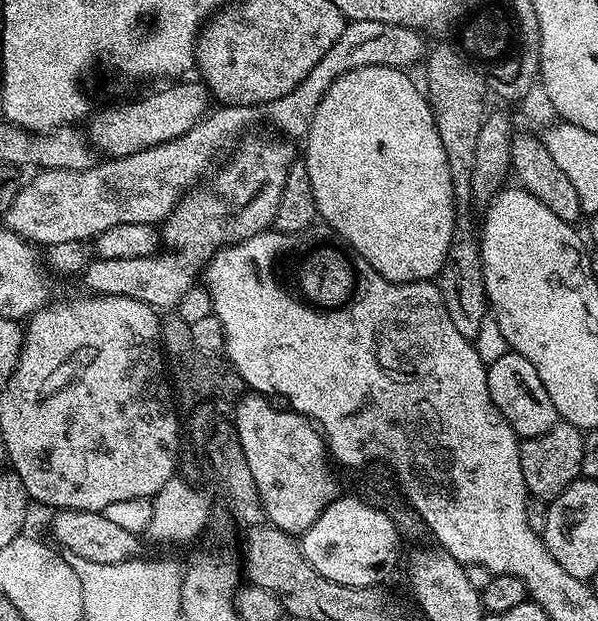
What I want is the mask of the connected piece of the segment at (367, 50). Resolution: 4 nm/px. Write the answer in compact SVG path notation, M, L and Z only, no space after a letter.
M384 21L347 22L344 33L340 33L340 37L336 37L336 45L332 45L332 49L328 49L328 53L324 53L324 57L320 57L320 61L312 69L312 73L308 73L308 77L304 77L304 81L300 81L300 85L296 85L296 89L292 89L292 93L272 101L265 108L271 125L278 130L275 132L281 133L291 140L301 140L312 125L316 105L320 105L324 93L328 93L330 86L341 75L352 69L360 69L368 65L410 69L410 66L418 58L418 62L423 58L422 38L424 35L421 30L404 25L392 25Z

